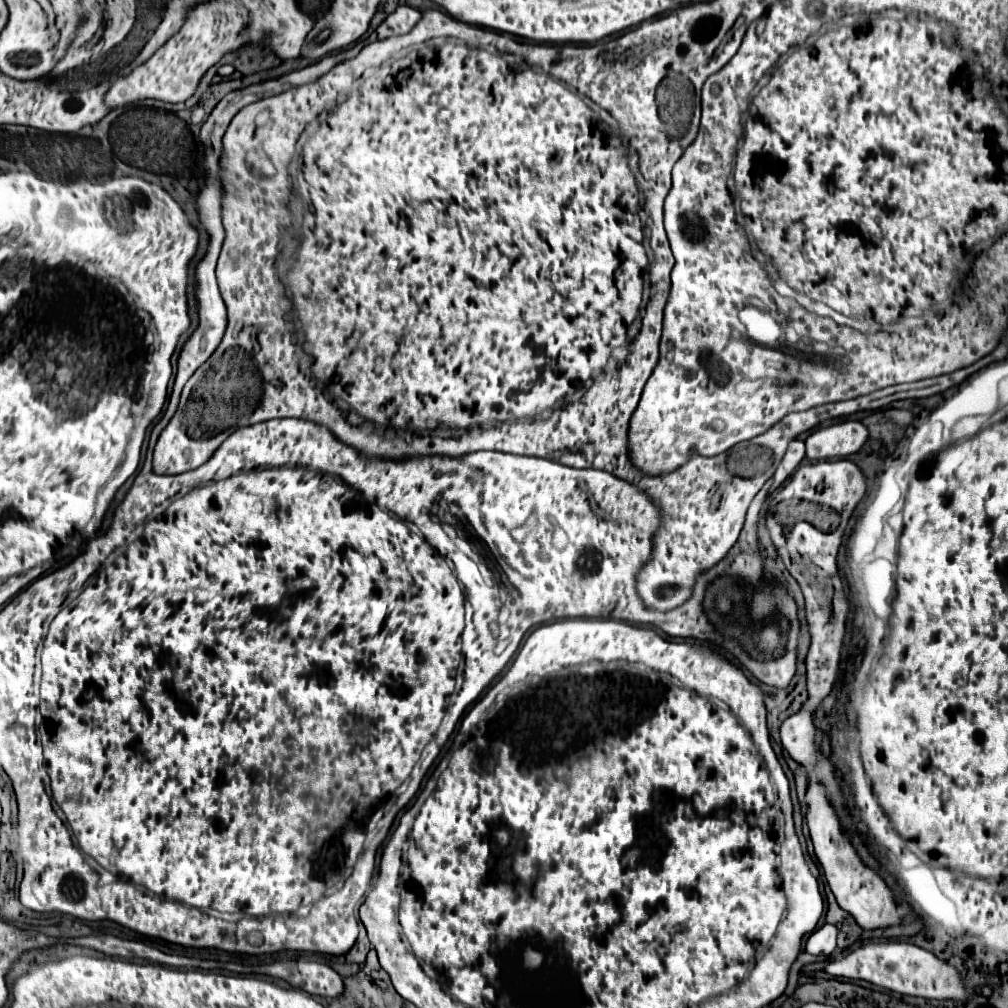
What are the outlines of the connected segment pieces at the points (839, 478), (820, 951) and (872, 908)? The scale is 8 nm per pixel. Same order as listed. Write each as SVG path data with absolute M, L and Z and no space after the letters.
M834 459L834 461L816 461L816 463L806 463L796 469L796 473L790 477L790 481L782 487L782 491L776 493L774 501L780 503L784 499L802 499L802 501L818 501L822 505L828 505L836 509L846 523L856 507L856 503L864 497L866 493L866 483L860 473L860 469L848 461L848 459Z
M824 925L820 929L816 929L808 941L806 941L806 951L810 955L832 955L836 951L836 927L834 925Z
M810 773L810 785L808 785L808 827L810 827L810 837L814 843L814 853L824 869L824 877L838 901L838 905L848 911L858 925L864 929L882 929L896 925L900 921L900 907L894 899L894 893L886 887L886 883L872 871L868 869L860 857L856 855L852 843L846 839L846 835L840 831L840 821L834 813L834 809L828 803L824 787L814 779Z

